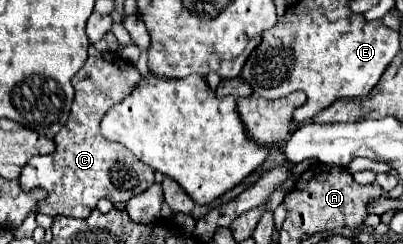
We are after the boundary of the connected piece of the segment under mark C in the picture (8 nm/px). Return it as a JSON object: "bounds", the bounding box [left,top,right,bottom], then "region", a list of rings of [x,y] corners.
{"bounds":[20,47,154,219],"region":[[[90,47],[88,61],[72,79],[76,97],[68,117],[68,129],[64,127],[54,137],[56,151],[46,157],[32,157],[20,175],[20,187],[24,191],[32,191],[36,187],[48,191],[48,199],[38,205],[40,213],[86,219],[100,199],[110,199],[114,205],[128,203],[134,195],[144,193],[144,189],[154,183],[152,167],[132,157],[132,153],[122,145],[108,143],[100,135],[100,121],[106,111],[128,97],[138,83],[140,73],[134,65],[118,53],[100,53]]]}

